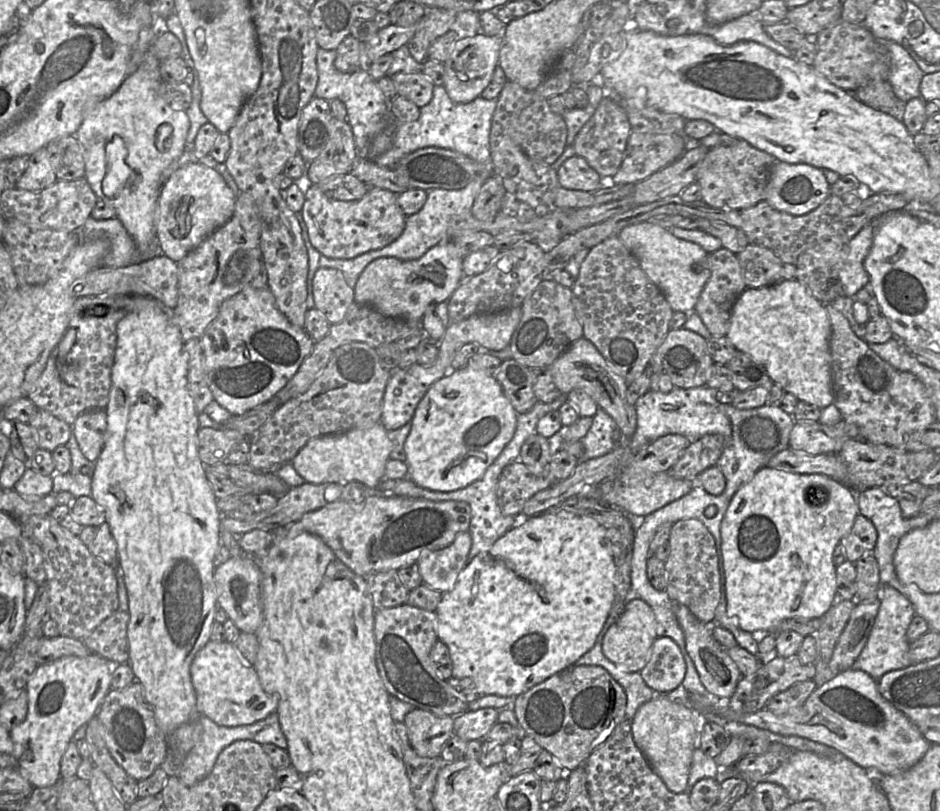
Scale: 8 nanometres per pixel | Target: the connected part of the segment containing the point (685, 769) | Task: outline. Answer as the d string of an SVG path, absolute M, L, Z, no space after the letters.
M656 695L639 707L631 720L635 744L671 792L686 791L692 756L697 747L699 722L689 701L680 701L672 695Z

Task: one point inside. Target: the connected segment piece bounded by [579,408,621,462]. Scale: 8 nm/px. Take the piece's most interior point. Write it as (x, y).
(603, 435)

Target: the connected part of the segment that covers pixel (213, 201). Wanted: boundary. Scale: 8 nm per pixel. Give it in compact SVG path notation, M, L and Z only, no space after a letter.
M189 163L171 174L160 189L155 233L161 255L175 263L198 247L234 214L237 196L223 177L211 166Z

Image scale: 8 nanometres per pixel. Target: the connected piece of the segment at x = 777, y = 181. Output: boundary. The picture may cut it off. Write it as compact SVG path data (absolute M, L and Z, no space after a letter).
M776 161L766 187L765 201L779 211L801 216L817 208L831 194L830 187L821 169L817 167Z

